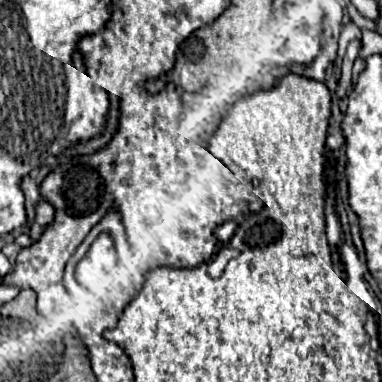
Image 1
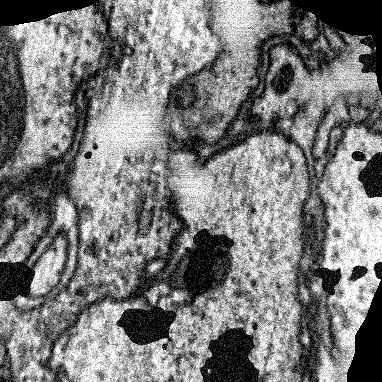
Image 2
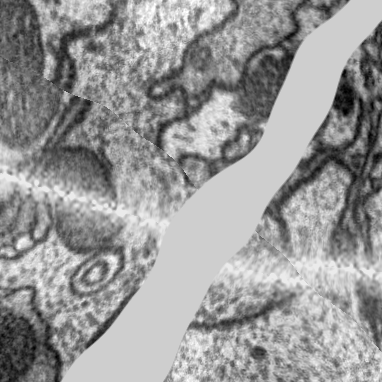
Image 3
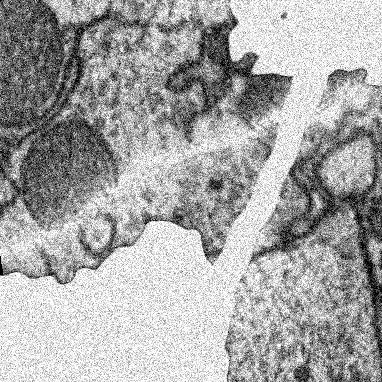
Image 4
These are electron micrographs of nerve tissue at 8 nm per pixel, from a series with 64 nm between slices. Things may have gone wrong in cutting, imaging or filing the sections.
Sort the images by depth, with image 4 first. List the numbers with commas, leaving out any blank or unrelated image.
4, 3, 1, 2

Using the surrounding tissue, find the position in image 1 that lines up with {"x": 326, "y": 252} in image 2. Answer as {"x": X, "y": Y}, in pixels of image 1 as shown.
{"x": 356, "y": 184}

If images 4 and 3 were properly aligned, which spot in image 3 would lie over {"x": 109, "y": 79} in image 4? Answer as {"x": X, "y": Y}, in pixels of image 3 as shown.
{"x": 93, "y": 82}

